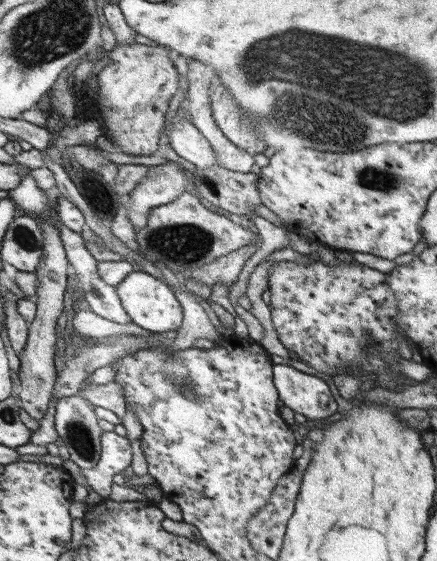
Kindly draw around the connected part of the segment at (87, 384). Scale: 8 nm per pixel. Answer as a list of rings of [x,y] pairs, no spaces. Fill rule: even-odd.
[[[86,379],[78,395],[81,395],[88,401],[92,407],[104,408],[115,413],[124,422],[126,416],[127,404],[123,396],[123,387],[117,382],[111,382],[107,385],[95,385],[92,380]]]

